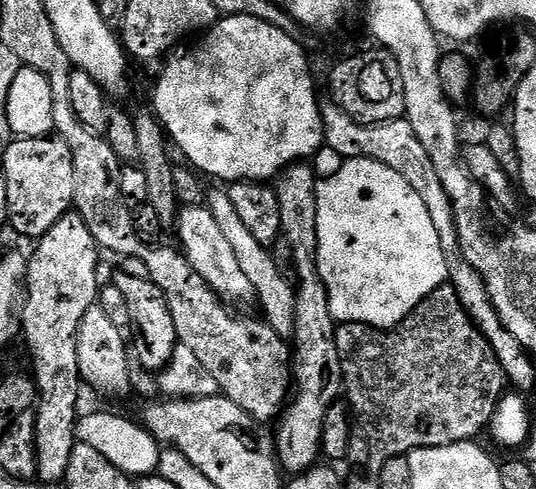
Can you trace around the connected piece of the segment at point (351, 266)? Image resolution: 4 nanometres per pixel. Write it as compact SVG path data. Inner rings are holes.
M348 157L343 160L341 168L329 179L321 179L316 185L316 204L318 205L318 217L316 218L316 267L320 270L320 280L324 282L324 288L328 294L328 308L333 320L341 323L365 323L368 327L396 327L412 310L426 298L434 289L445 286L448 278L448 257L440 248L440 238L434 229L434 221L426 209L426 201L402 177L402 173L394 173L390 165L380 163L376 159L363 157Z

